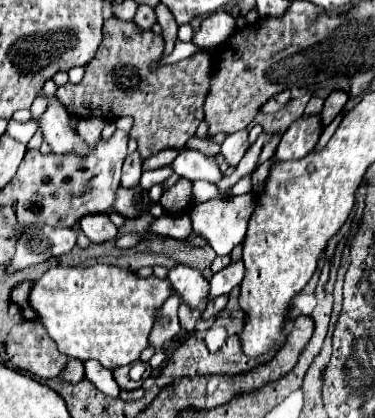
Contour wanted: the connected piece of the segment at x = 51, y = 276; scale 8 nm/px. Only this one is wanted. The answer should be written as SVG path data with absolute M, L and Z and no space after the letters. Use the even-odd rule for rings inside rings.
M93 265L93 267L53 267L49 269L39 281L35 281L31 289L31 307L37 311L41 323L45 325L49 337L57 343L59 351L75 357L79 361L95 359L107 369L117 369L123 365L131 365L139 361L139 355L143 349L149 347L147 337L153 329L155 313L159 311L159 305L169 295L176 294L167 279L157 277L139 277L137 273L129 269L121 269L115 265Z

